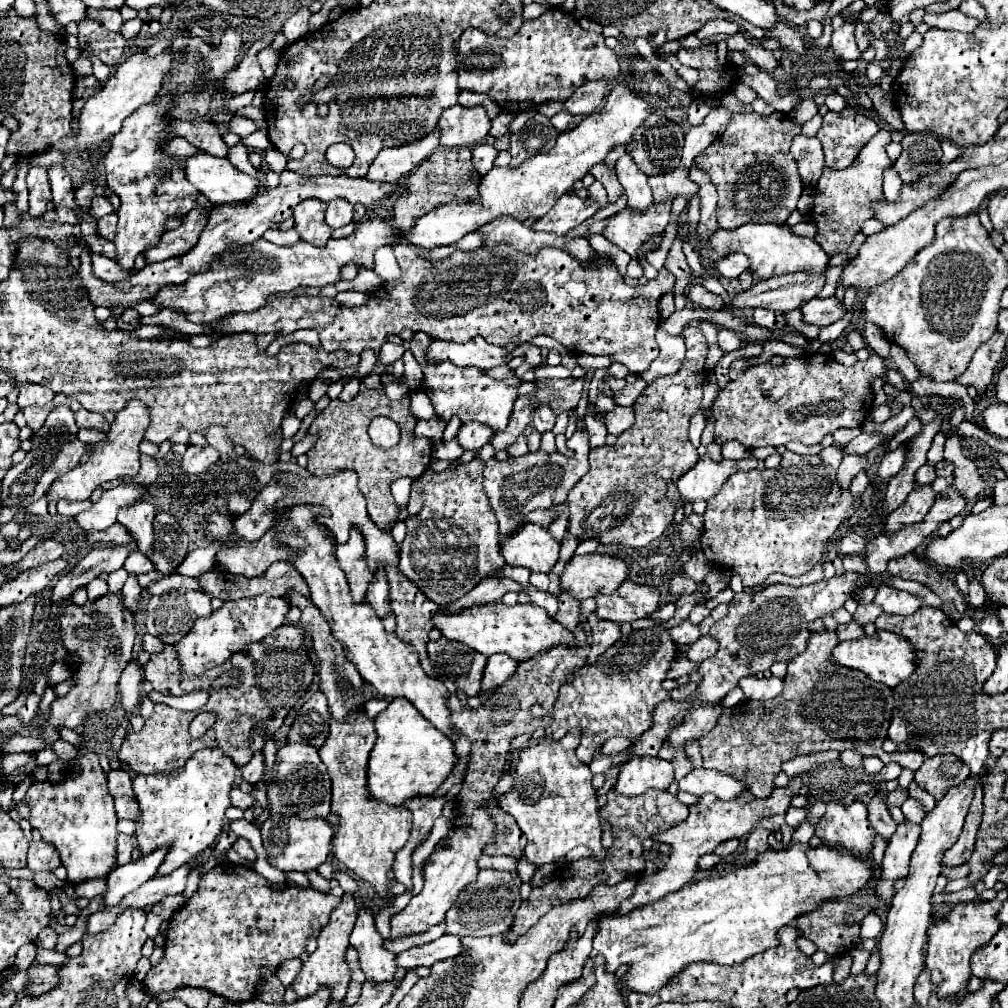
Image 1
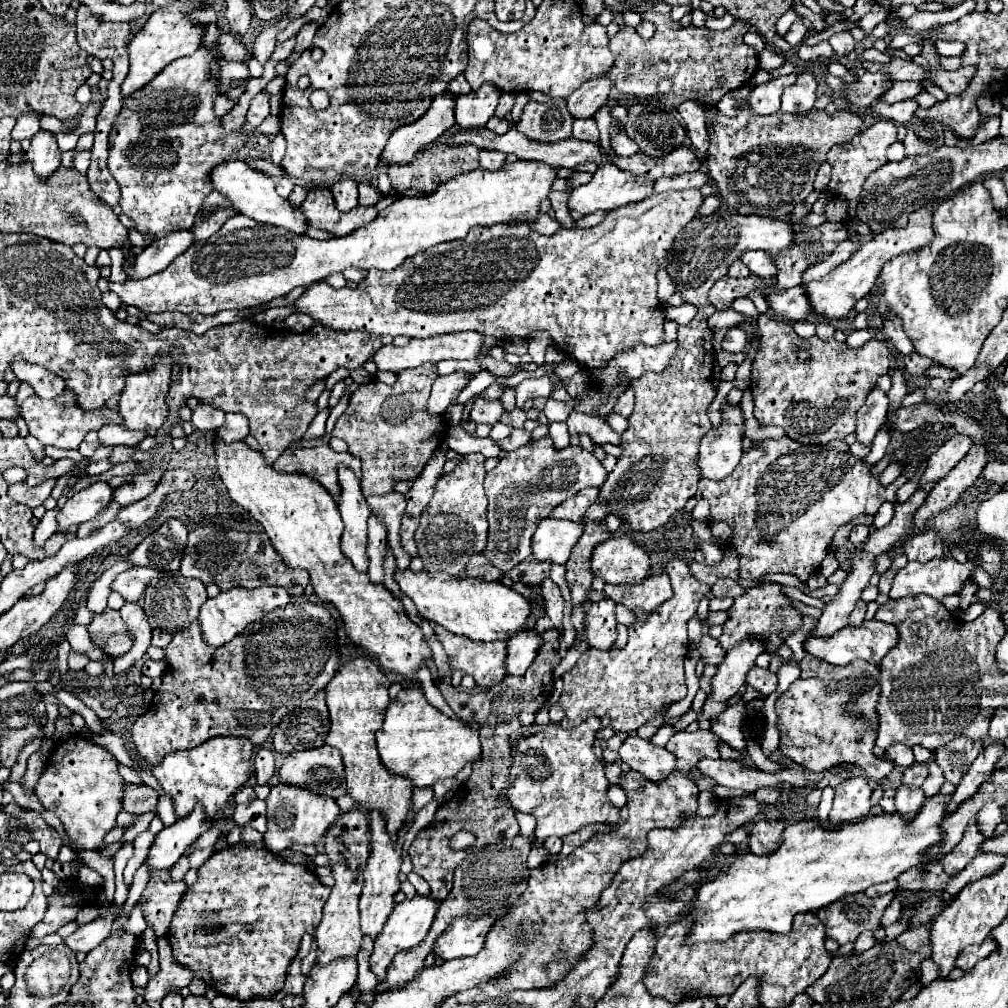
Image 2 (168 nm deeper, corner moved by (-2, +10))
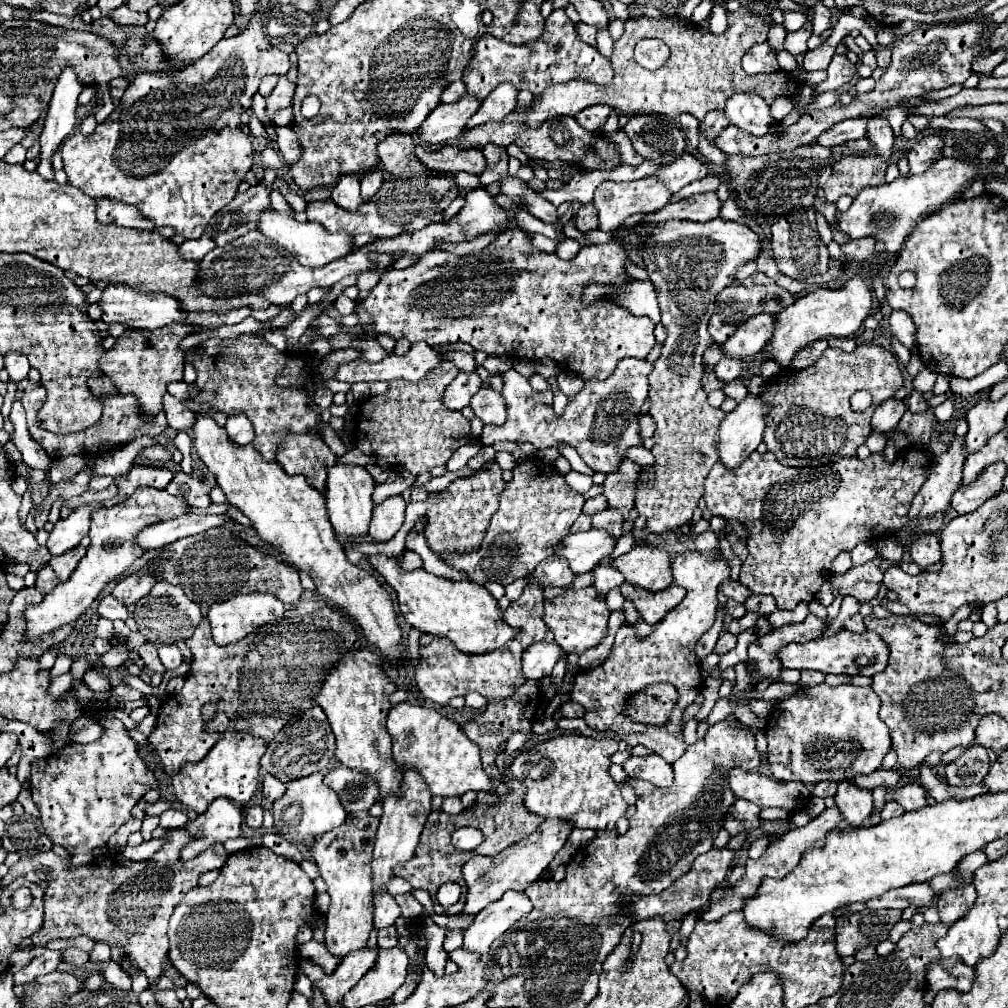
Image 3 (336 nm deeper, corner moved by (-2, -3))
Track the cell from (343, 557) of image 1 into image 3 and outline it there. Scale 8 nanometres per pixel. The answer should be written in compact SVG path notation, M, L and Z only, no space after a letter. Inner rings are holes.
M340 464L328 468L328 492L326 492L326 508L330 522L336 530L336 538L342 546L356 544L354 538L362 538L368 532L368 524L372 518L372 492L374 492L374 478L366 472L366 468L356 464Z

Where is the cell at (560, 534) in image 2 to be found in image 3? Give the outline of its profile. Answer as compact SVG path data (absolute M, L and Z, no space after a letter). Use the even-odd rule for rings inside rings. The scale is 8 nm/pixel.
M588 530L568 534L562 542L554 544L554 556L566 558L574 574L590 572L606 556L612 554L616 540L606 530Z

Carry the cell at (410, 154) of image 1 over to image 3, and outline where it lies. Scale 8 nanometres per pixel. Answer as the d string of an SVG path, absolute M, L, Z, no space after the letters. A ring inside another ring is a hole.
M470 94L462 96L454 104L440 104L428 114L422 128L418 128L412 136L418 144L426 142L426 146L452 142L464 132L466 120L478 110L478 106L480 102Z

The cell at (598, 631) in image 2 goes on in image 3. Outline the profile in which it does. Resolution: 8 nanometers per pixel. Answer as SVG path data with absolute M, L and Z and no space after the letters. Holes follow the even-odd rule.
M588 586L572 592L568 590L561 595L544 602L544 622L554 632L556 644L566 654L584 654L588 648L594 648L602 642L602 638L608 634L608 608L606 602L598 596L594 586Z

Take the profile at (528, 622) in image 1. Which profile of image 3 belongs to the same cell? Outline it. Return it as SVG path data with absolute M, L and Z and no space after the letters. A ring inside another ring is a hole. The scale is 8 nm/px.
M382 554L370 556L368 562L396 590L400 612L404 614L410 626L416 626L420 632L450 638L454 646L466 654L486 654L496 648L502 648L508 640L512 640L520 632L520 628L512 628L502 620L498 600L480 584L474 582L470 584L466 580L452 582L428 574L424 570L404 572L400 570L396 558L388 558Z

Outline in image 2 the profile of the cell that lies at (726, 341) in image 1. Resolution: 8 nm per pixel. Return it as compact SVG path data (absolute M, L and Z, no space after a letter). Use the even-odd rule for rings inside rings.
M732 327L722 341L722 349L728 353L744 353L748 349L748 337L742 327Z

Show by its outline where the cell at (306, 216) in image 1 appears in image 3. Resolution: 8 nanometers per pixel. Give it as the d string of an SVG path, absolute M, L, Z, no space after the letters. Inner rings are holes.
M434 174L434 176L416 176L416 178L406 178L406 180L394 180L386 178L376 196L372 198L372 204L362 204L358 212L342 212L334 200L326 198L326 204L314 204L310 202L310 212L306 212L310 222L322 224L330 234L336 232L350 232L350 234L360 234L360 232L372 232L378 238L390 238L406 232L406 228L418 230L424 228L424 224L432 224L432 220L444 220L442 210L450 206L450 202L458 196L458 188L446 174Z

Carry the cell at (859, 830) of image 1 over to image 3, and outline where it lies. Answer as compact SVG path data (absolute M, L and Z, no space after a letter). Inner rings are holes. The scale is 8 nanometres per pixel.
M848 780L838 784L838 792L834 796L838 810L842 812L842 818L852 826L860 828L866 824L870 812L872 812L872 792L862 790Z

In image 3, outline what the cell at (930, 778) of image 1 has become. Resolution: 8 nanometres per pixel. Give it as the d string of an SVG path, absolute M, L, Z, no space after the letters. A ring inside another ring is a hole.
M970 746L962 756L944 768L944 776L952 786L980 784L990 768L990 756L984 746Z

